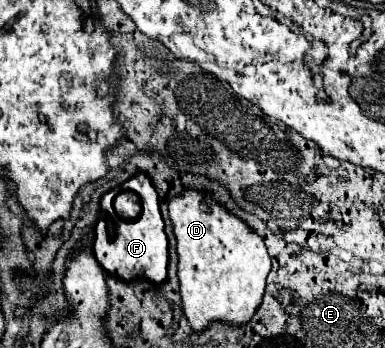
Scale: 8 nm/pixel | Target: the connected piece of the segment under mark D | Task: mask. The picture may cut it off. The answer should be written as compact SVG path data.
M188 188L168 202L178 252L178 280L184 314L200 332L212 320L244 324L262 302L270 256L264 240L210 192Z

